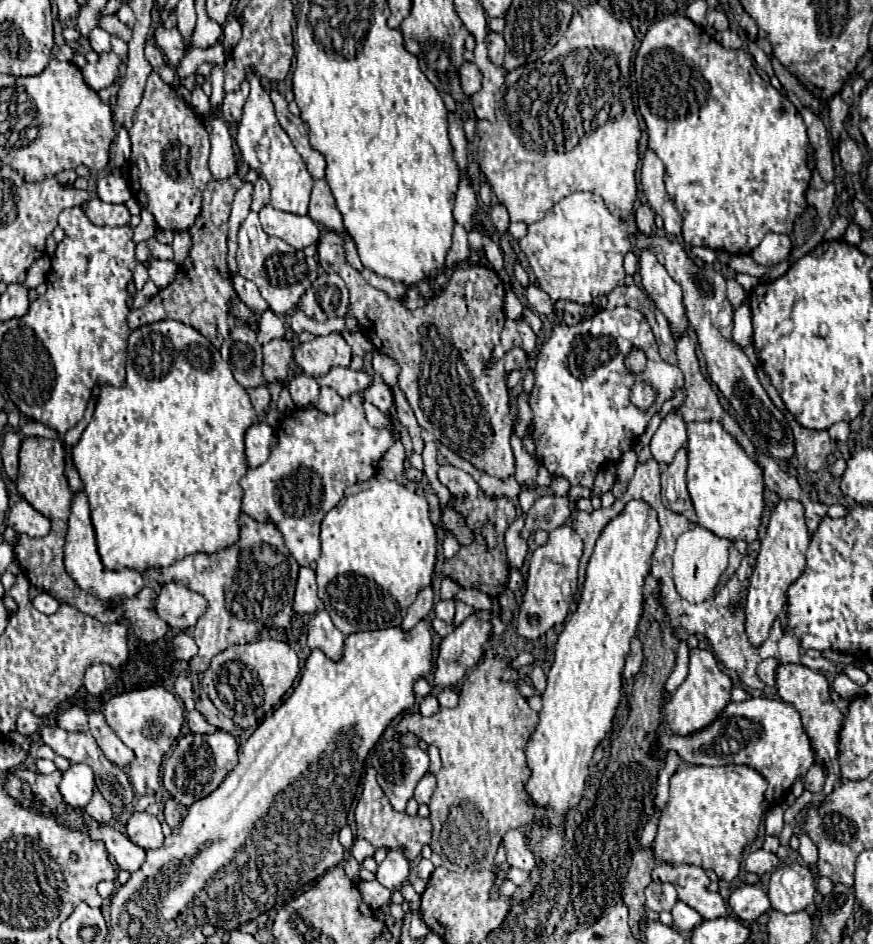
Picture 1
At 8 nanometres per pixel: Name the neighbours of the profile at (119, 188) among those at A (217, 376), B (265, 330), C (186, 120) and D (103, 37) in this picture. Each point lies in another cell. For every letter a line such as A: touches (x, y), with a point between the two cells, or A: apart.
A: apart
B: apart
C: touches (130, 187)
D: apart

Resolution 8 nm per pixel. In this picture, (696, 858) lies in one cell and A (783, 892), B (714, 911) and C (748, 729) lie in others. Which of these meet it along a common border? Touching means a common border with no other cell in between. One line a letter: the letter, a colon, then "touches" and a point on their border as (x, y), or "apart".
A: apart
B: touches (683, 863)
C: touches (739, 764)

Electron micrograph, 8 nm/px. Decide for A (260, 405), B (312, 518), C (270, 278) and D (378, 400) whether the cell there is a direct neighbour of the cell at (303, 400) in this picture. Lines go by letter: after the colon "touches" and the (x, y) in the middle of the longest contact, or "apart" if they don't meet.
A: apart
B: touches (306, 407)
C: apart
D: apart

